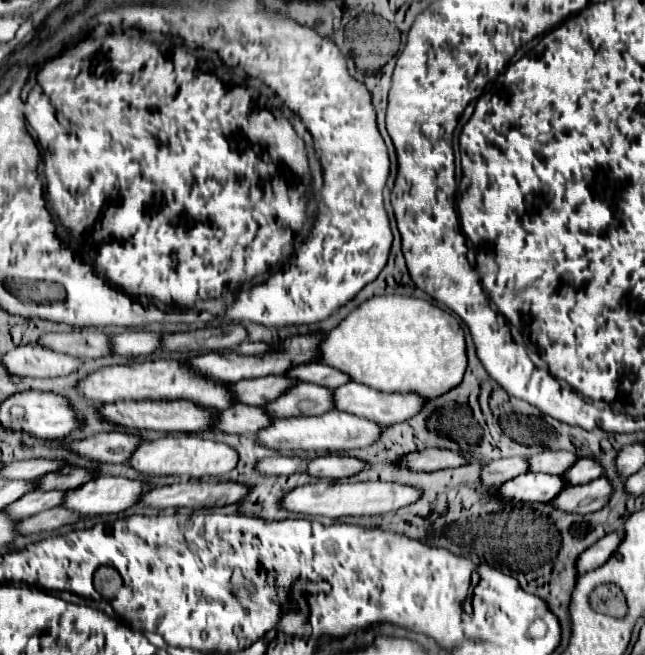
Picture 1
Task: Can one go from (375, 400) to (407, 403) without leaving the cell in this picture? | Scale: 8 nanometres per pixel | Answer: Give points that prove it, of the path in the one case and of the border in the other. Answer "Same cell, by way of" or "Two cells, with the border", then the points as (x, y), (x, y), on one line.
Same cell, by way of (391, 402)

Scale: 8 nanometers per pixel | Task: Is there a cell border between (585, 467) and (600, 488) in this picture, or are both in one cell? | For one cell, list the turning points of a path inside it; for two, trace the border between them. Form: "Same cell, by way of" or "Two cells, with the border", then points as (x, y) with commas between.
Two cells, with the border (569, 485), (587, 484), (592, 480), (596, 480), (596, 478), (601, 478), (602, 476), (604, 476)

